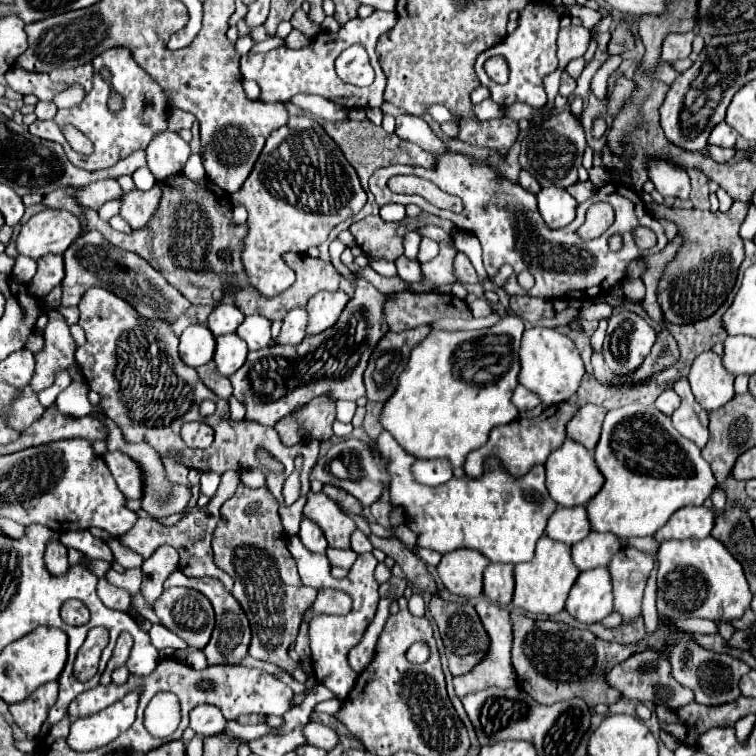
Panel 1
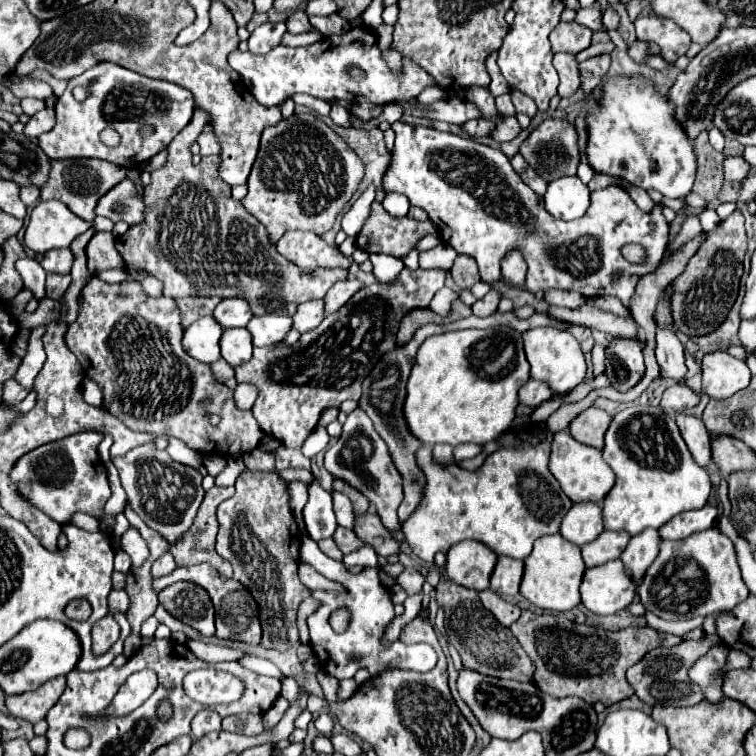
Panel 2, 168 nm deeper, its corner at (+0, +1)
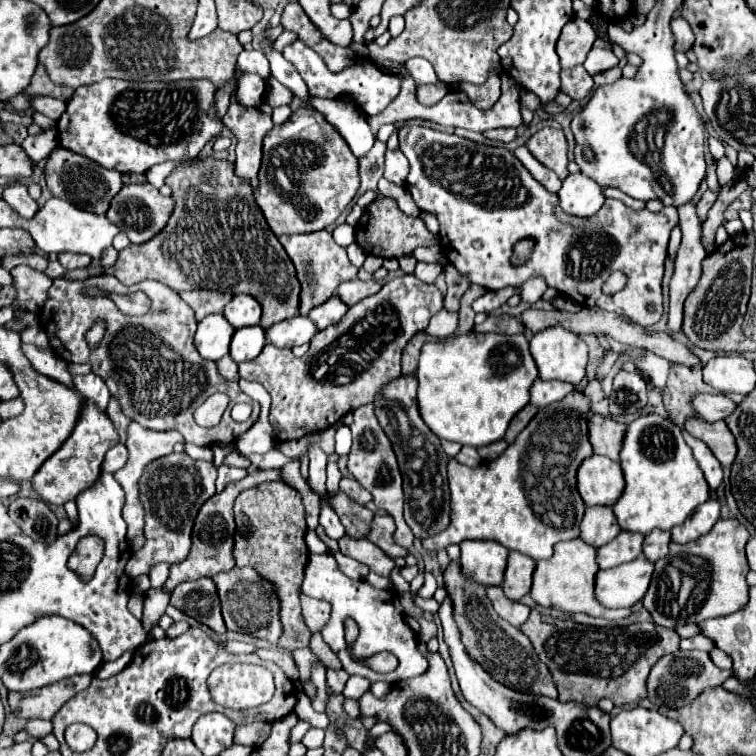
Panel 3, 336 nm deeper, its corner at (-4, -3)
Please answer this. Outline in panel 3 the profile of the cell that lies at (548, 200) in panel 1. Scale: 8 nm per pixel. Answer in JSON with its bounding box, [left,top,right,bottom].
[557,173,605,217]

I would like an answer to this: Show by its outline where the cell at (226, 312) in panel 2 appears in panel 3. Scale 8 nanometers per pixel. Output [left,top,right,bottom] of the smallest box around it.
[223,295,261,327]

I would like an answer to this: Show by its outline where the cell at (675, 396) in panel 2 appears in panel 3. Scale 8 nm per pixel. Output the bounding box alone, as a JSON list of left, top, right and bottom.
[691,393,735,423]

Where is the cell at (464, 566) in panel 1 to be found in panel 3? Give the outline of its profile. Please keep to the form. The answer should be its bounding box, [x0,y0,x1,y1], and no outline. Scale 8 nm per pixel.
[461,541,509,585]

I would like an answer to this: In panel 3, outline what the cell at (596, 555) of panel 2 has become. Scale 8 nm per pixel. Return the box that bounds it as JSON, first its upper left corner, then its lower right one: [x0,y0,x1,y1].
[597,531,643,569]

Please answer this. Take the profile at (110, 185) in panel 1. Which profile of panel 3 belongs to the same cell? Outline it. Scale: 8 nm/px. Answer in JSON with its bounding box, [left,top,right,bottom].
[107,183,173,243]

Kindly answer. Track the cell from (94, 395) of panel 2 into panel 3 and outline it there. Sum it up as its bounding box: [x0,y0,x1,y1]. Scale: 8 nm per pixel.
[73,373,109,413]

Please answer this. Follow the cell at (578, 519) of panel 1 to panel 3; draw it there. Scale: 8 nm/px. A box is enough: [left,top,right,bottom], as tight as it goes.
[581,507,621,547]

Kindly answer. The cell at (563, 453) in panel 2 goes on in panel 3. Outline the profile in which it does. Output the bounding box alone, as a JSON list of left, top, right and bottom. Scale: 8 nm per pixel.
[577,455,625,507]

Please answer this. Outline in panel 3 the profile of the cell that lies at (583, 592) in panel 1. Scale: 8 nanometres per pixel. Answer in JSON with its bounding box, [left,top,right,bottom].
[595,557,653,609]

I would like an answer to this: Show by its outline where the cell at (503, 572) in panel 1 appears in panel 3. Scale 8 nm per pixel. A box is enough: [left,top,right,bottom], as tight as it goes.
[503,551,535,599]

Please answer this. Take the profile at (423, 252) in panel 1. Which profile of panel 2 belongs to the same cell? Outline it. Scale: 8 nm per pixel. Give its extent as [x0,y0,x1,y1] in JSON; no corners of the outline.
[419,243,457,271]

